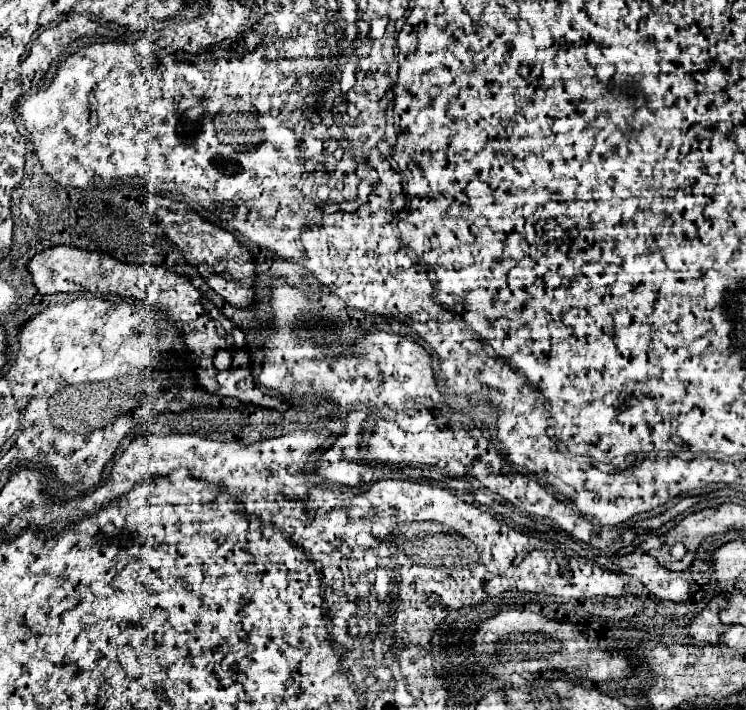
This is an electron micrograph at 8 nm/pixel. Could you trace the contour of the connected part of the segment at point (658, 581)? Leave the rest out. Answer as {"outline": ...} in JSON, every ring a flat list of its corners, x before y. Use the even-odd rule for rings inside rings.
{"outline":[[650,538,646,542,642,542,636,552,628,554,626,560,630,564,630,570,628,570,628,576,640,580,648,592,660,600,672,600,672,602,686,602,690,598,690,586,688,582,664,568,656,558,652,558,648,554,648,550,652,548,662,548,664,540,660,538]]}

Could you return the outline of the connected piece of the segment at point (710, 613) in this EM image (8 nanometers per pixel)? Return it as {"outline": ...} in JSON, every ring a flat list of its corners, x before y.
{"outline":[[714,596,714,600,710,602,710,606,698,614,684,630,688,632,688,636,692,636,692,640,696,644,718,644,720,636,726,632,726,624,722,624,720,620,720,612,728,606,728,600,724,596]]}

